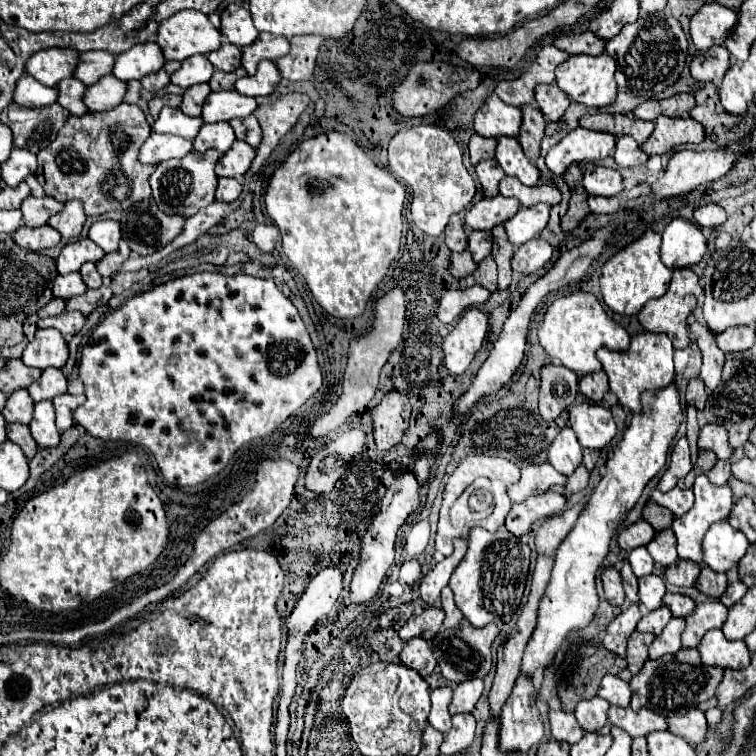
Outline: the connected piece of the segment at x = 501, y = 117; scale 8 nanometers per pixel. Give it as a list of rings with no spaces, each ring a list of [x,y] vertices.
[[[490,94],[474,116],[474,130],[484,138],[518,136],[520,124],[522,124],[520,108],[508,106],[496,94]]]

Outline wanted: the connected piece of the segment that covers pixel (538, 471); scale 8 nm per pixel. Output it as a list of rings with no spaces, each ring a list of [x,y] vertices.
[[[548,462],[544,464],[530,464],[520,470],[520,480],[508,488],[508,496],[512,502],[520,502],[522,498],[528,498],[530,494],[542,494],[550,486],[566,484],[566,476],[562,476],[558,470],[554,470]]]

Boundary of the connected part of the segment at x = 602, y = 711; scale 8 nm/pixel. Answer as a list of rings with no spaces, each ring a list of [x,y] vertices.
[[[596,696],[590,700],[578,702],[574,708],[574,714],[576,714],[578,724],[586,732],[598,732],[608,722],[608,708],[610,708],[610,704]]]

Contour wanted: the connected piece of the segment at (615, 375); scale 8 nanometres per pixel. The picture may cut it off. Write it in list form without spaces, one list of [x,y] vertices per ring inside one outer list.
[[[640,332],[632,336],[630,348],[624,352],[614,352],[608,348],[598,350],[598,360],[602,362],[604,372],[610,378],[610,390],[618,396],[620,404],[626,406],[630,412],[642,410],[640,394],[644,390],[660,390],[662,386],[670,384],[674,380],[674,362],[672,362],[672,342],[666,334],[654,334],[654,332]]]

